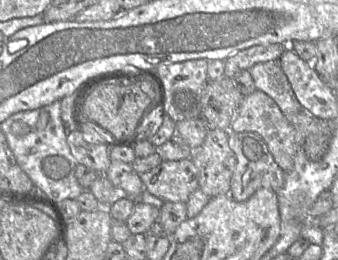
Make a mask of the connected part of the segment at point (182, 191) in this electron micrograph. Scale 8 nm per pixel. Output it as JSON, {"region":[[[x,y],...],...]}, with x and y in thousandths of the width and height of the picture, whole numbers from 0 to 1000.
{"region":[[[559,608],[479,619],[444,658],[414,669],[414,685],[426,727],[485,777],[550,781],[565,742],[589,723],[586,658]]]}

